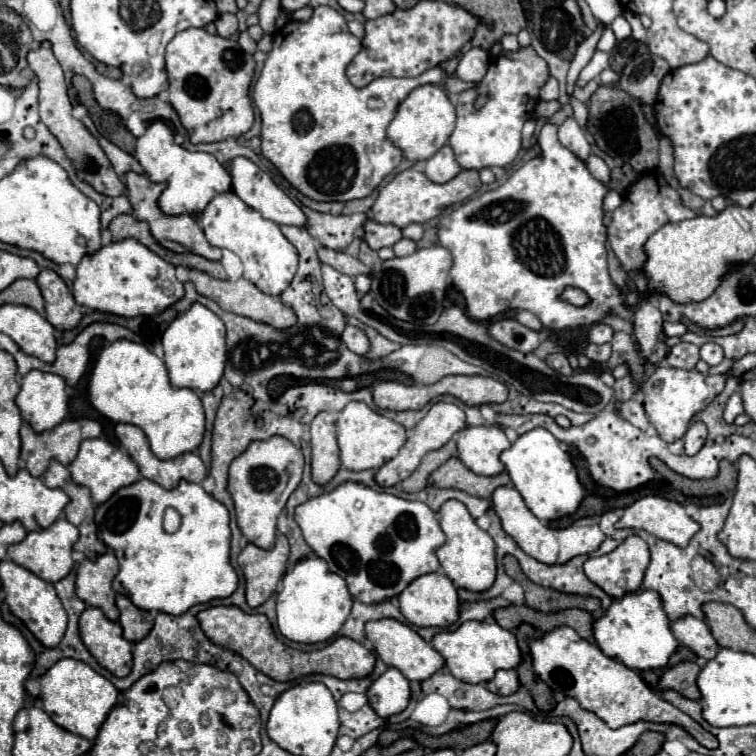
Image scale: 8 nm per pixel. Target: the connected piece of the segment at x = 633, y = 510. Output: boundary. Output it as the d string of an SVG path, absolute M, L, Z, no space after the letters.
M643 496L625 508L617 528L645 530L675 546L687 546L699 524L685 514L685 508L661 496Z

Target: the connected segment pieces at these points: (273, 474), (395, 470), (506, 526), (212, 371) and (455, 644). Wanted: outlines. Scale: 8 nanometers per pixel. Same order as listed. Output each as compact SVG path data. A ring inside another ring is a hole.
M273 436L269 440L251 442L251 446L237 456L229 466L227 492L235 504L237 524L241 534L255 546L271 550L277 536L277 516L285 508L287 498L295 492L303 474L303 454L287 438ZM287 472L287 474L285 474Z
M435 402L435 404L431 406L431 410L427 412L427 416L409 432L409 438L407 438L407 442L403 444L403 448L399 450L399 454L375 472L375 482L377 482L381 488L395 486L395 484L403 482L407 476L411 476L411 472L419 466L421 458L423 458L427 452L439 450L443 444L447 444L447 442L453 438L455 432L463 430L465 426L467 426L467 424L465 424L465 412L463 412L459 406L455 406L453 402Z
M501 486L501 488L497 488L493 492L493 496L491 496L491 502L493 502L495 514L501 520L501 528L517 542L517 546L525 554L529 554L531 558L535 558L537 562L543 562L543 564L549 564L549 566L563 564L563 562L569 562L575 556L591 554L605 540L605 534L601 532L597 518L589 518L589 516L581 518L573 526L563 528L563 530L555 530L549 524L543 524L541 520L537 520L531 514L531 510L525 506L521 494L513 486Z
M195 302L183 316L175 318L169 324L161 342L165 350L165 364L169 370L171 386L191 388L195 392L209 392L219 384L227 360L225 326L209 308Z
M465 622L457 630L439 632L433 638L433 646L445 658L451 674L467 684L485 684L495 676L497 670L517 668L521 664L521 650L517 646L515 634L501 628L497 622Z

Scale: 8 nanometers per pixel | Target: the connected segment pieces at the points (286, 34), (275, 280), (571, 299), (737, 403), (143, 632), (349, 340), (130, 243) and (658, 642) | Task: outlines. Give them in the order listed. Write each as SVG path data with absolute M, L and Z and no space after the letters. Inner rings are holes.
M317 6L311 20L289 20L281 30L273 34L273 50L267 54L261 76L253 86L253 102L257 104L263 120L263 156L273 162L273 166L293 188L319 202L347 202L369 196L403 158L401 150L395 148L385 134L401 100L405 100L407 94L419 86L443 86L447 78L455 78L455 74L447 74L437 66L417 78L377 78L363 88L355 88L347 80L345 68L347 60L353 60L353 56L359 52L359 46L361 40L349 32L347 20L341 12L329 6Z
M235 192L217 194L209 206L199 216L201 228L207 236L207 242L217 248L227 248L235 252L243 266L243 278L251 280L261 292L279 296L293 280L297 270L297 250L295 246L281 234L279 226L267 218L263 218L255 208L247 206Z
M567 286L565 288L565 302L571 304L571 306L587 306L591 302L591 298L581 290L581 288L575 288L575 286Z
M735 392L735 394L729 398L729 402L727 402L725 410L723 410L723 420L725 420L727 424L733 424L733 420L735 420L739 414L743 414L743 402L741 402L741 394Z
M117 596L115 602L117 602L117 608L121 612L119 624L123 628L123 636L129 642L139 642L143 636L147 636L151 626L153 626L149 614L139 610L127 596Z
M347 324L347 328L343 330L341 338L343 338L343 342L347 344L347 348L349 348L351 352L359 354L359 356L363 356L363 354L369 350L369 340L367 340L365 332L359 330L359 328L355 328L355 326L349 326L349 324Z
M125 238L123 242L103 246L93 256L85 256L77 266L77 278L73 282L73 296L79 304L125 318L159 314L181 300L183 294L183 282L177 280L175 266L135 238Z
M639 590L615 600L609 610L595 620L595 640L605 656L619 660L631 670L663 668L679 646L677 638L671 634L671 622L663 610L663 602L655 590Z

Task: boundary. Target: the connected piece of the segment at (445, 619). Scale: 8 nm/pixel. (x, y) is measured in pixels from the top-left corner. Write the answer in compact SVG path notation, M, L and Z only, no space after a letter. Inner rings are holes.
M431 572L415 578L401 594L399 594L399 606L401 614L419 628L429 626L445 626L453 624L459 618L459 596L455 584L443 574L443 572Z

